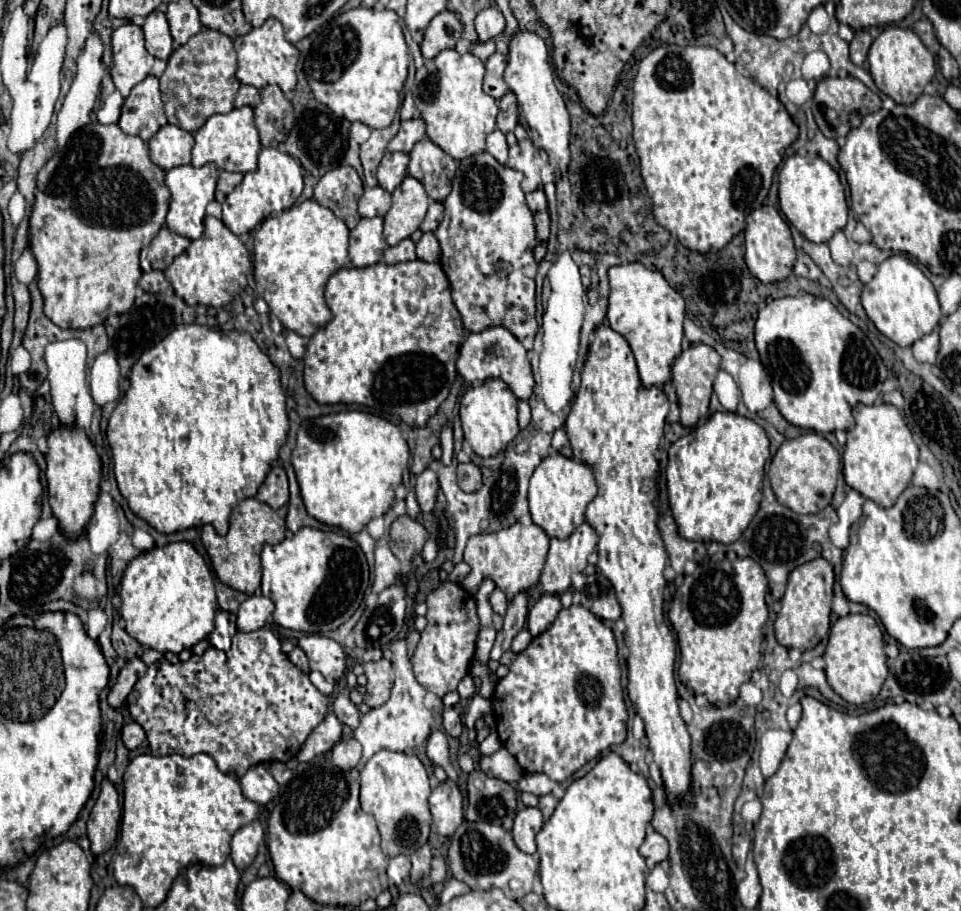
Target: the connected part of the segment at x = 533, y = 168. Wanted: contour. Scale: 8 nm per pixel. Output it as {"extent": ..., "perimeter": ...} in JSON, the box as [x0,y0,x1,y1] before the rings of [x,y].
{"extent":[508,140,548,192],"perimeter":[[[520,140],[510,148],[510,158],[508,158],[508,168],[520,170],[524,174],[522,180],[522,190],[532,192],[540,188],[540,168],[546,164],[548,156],[544,150],[534,148],[530,140]]]}

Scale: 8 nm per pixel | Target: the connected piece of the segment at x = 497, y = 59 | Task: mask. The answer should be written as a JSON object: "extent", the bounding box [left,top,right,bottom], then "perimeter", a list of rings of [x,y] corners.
{"extent":[484,52,508,100],"perimeter":[[[494,52],[486,62],[484,92],[488,96],[494,96],[494,100],[500,100],[508,92],[504,82],[504,68],[506,68],[506,56],[500,52]]]}

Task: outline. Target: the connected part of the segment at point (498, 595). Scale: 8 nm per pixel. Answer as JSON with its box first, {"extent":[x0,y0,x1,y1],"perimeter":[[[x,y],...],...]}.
{"extent":[490,590,506,614],"perimeter":[[[494,590],[492,594],[490,594],[490,606],[492,606],[492,610],[496,612],[496,614],[506,614],[506,596],[504,596],[504,592],[502,590]]]}

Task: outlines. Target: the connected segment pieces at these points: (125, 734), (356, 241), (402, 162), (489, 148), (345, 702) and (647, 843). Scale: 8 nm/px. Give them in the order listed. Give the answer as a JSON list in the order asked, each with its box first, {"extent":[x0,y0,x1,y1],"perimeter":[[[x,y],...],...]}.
[{"extent":[122,722,146,750],"perimeter":[[[128,722],[122,728],[122,740],[124,740],[124,744],[126,744],[128,750],[134,750],[134,748],[138,748],[146,740],[146,734],[144,734],[144,730],[142,730],[140,724]]]},{"extent":[348,218,386,268],"perimeter":[[[362,218],[354,230],[350,230],[348,255],[352,266],[366,268],[382,260],[386,248],[383,236],[383,218]]]},{"extent":[378,152,408,192],"perimeter":[[[386,152],[386,156],[382,158],[382,164],[378,166],[378,184],[386,190],[386,192],[394,192],[394,188],[398,188],[398,184],[402,184],[402,180],[406,178],[408,170],[408,154],[404,152]]]},{"extent":[486,130,508,164],"perimeter":[[[494,130],[494,132],[486,138],[486,152],[490,152],[500,164],[506,164],[508,144],[506,144],[506,136],[504,136],[500,130]]]},{"extent":[334,690,360,730],"perimeter":[[[340,690],[338,696],[334,698],[334,714],[338,716],[340,722],[344,722],[352,730],[356,730],[360,724],[360,710],[350,702],[348,690]]]},{"extent":[640,832,668,868],"perimeter":[[[648,832],[644,838],[644,844],[640,846],[640,854],[644,856],[648,868],[654,868],[668,856],[668,840],[658,832]]]}]

